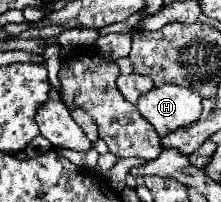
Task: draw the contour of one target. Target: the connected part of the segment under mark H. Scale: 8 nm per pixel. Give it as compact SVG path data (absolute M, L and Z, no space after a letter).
M162 85L140 97L138 111L154 131L164 137L170 131L192 125L200 119L202 97L190 87Z

